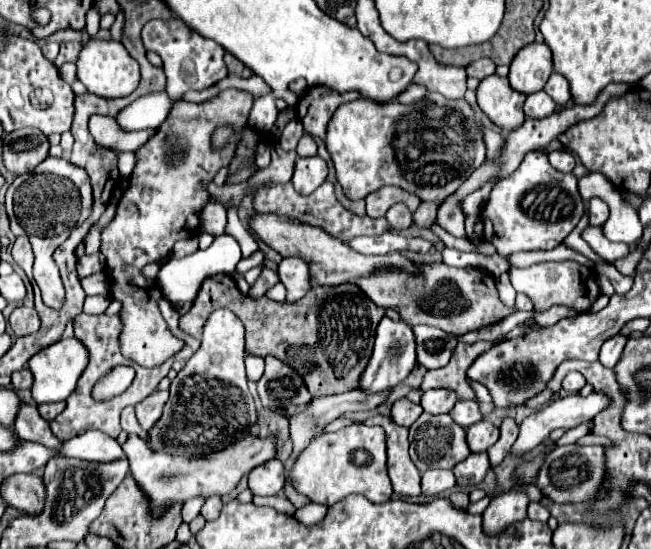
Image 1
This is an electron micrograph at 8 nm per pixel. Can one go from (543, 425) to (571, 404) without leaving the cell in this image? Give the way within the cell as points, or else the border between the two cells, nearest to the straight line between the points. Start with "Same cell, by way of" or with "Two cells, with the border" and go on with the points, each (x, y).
Same cell, by way of (555, 413)

